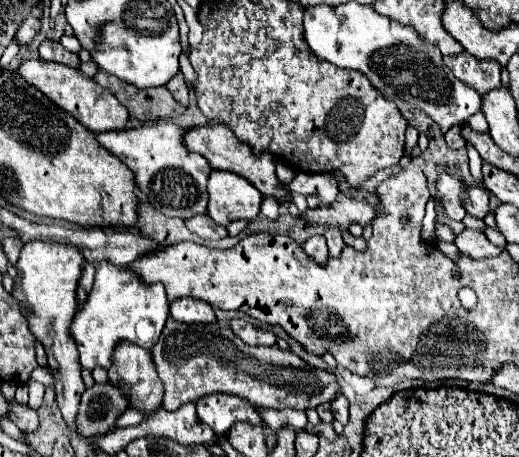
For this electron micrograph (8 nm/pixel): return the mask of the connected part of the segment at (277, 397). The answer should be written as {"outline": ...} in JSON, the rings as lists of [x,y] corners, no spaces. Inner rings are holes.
{"outline":[[[169,318],[159,342],[151,348],[151,354],[153,354],[153,362],[157,364],[159,378],[165,384],[165,394],[161,402],[165,410],[175,410],[185,402],[195,402],[197,398],[203,398],[213,392],[235,394],[235,396],[247,398],[249,402],[257,406],[273,408],[273,410],[317,408],[323,402],[331,402],[339,394],[339,384],[333,374],[307,366],[291,350],[281,350],[277,344],[269,348],[249,346],[241,338],[237,338],[229,326],[221,328],[217,324],[185,324],[185,322],[175,322]]]}

